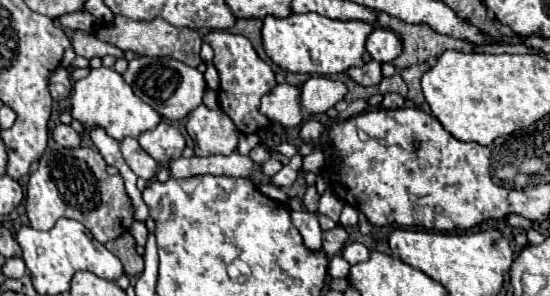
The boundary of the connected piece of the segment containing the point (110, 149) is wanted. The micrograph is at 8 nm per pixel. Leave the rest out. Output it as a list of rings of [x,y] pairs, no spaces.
[[[93,127],[93,129],[89,129],[89,137],[91,137],[91,141],[95,143],[95,147],[99,149],[99,153],[103,155],[105,163],[107,163],[107,165],[113,165],[113,167],[119,169],[121,177],[125,179],[127,195],[129,195],[131,201],[133,201],[135,217],[137,217],[139,221],[145,221],[145,219],[149,217],[149,211],[147,211],[147,207],[145,207],[145,203],[143,203],[143,199],[141,199],[141,191],[139,191],[137,185],[135,185],[137,177],[133,175],[133,171],[129,171],[127,163],[125,163],[123,157],[121,157],[119,141],[115,141],[113,137],[109,137],[109,135],[105,133],[105,129],[101,129],[101,127]]]

